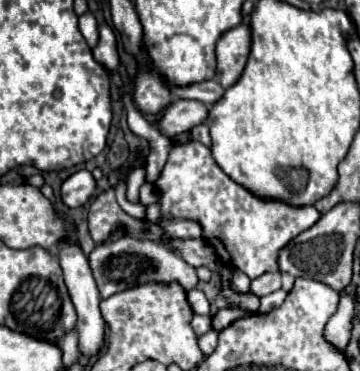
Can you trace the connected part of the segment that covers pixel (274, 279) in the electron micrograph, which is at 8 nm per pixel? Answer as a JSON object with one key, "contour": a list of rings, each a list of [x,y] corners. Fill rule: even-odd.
{"contour":[[[266,272],[266,274],[262,274],[262,276],[258,276],[258,278],[252,280],[248,292],[254,294],[254,296],[258,296],[258,298],[262,298],[262,296],[278,290],[280,286],[282,286],[280,274],[278,272]]]}

